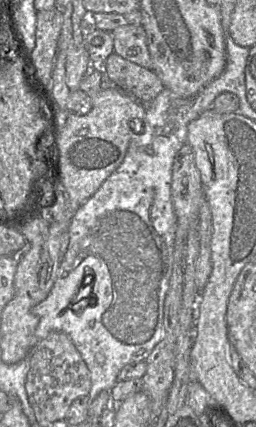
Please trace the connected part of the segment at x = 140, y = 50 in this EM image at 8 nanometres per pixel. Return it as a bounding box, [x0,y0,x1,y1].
[112,24,152,70]

